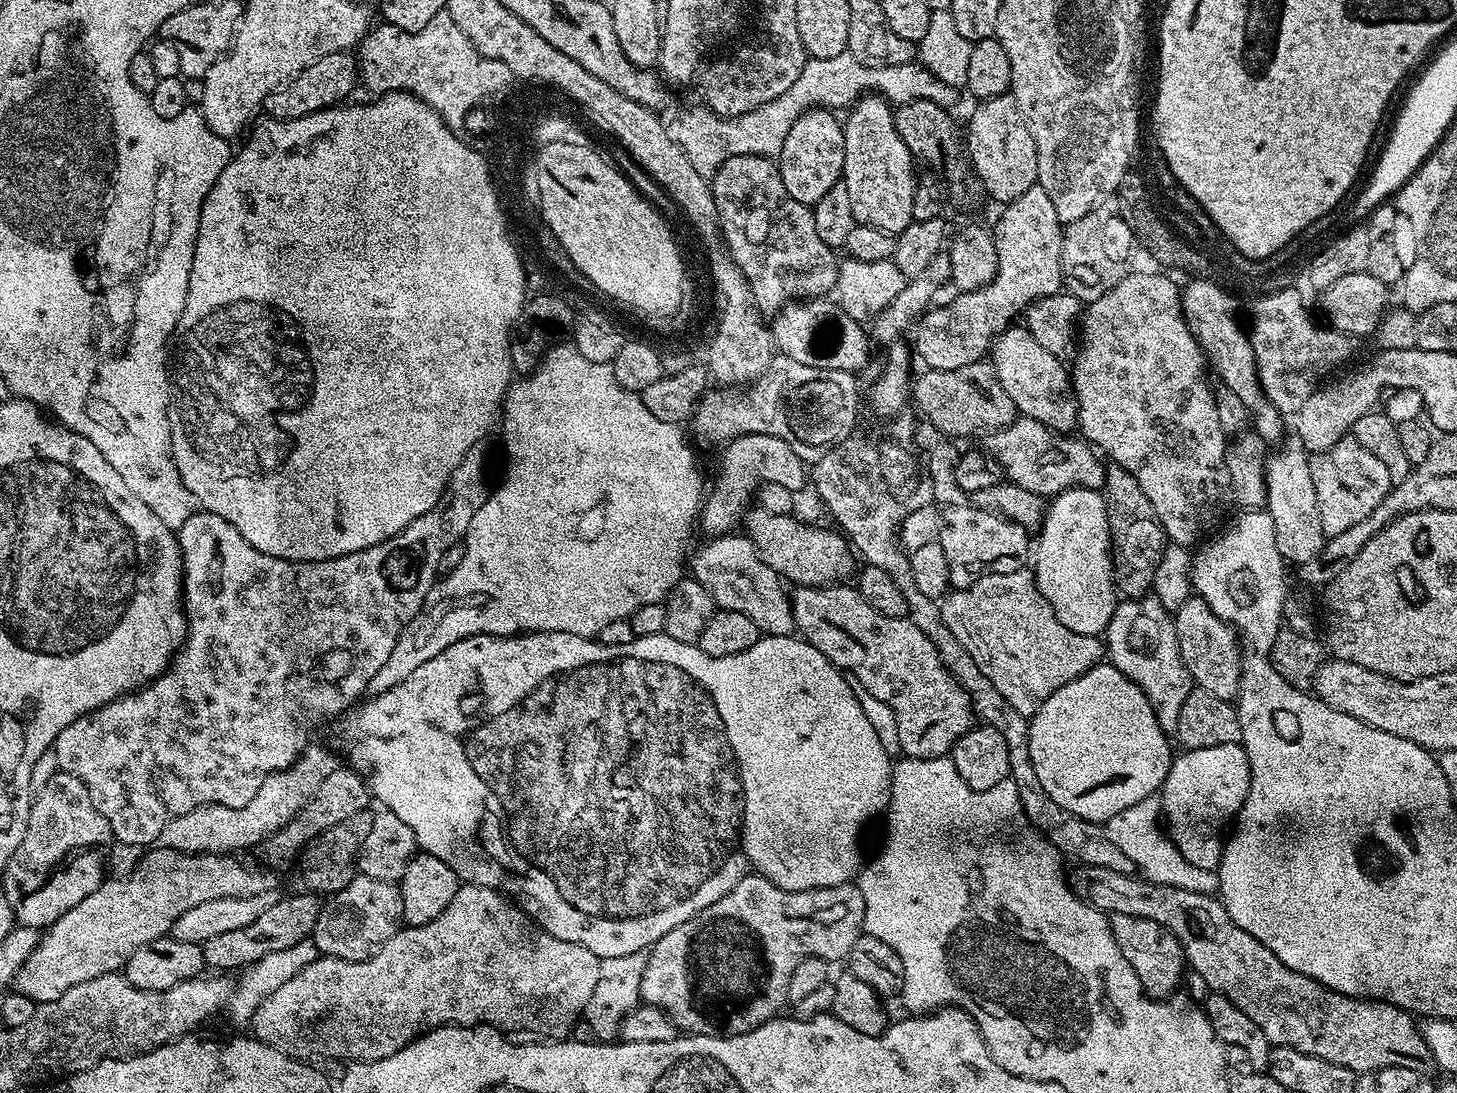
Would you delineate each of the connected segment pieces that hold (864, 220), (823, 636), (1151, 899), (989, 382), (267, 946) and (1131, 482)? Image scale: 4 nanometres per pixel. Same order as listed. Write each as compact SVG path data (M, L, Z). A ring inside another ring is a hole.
M869 94L861 96L855 104L851 105L847 113L848 121L843 121L844 129L844 175L842 183L850 193L850 203L854 210L854 218L857 224L874 226L880 230L886 230L898 234L906 230L913 222L912 207L914 206L914 190L918 172L915 172L914 161L910 150L906 148L906 142L898 138L898 126L894 126L894 108L883 96Z
M837 582L823 588L805 588L803 586L791 593L792 609L796 622L796 632L814 646L831 664L841 670L847 670L855 683L863 691L878 698L894 712L897 719L898 742L904 756L914 758L938 758L951 753L953 746L974 726L974 705L969 692L956 681L950 670L942 662L934 642L914 622L907 618L886 618L862 598L855 587L847 588L844 582Z
M1080 864L1077 869L1076 873L1071 873L1070 883L1073 892L1075 892L1081 900L1084 900L1090 906L1094 906L1099 912L1105 914L1144 916L1148 920L1157 920L1162 926L1166 926L1166 930L1170 930L1170 934L1174 934L1182 942L1187 967L1191 969L1191 971L1193 968L1193 970L1204 979L1205 989L1226 994L1226 998L1230 998L1230 1002L1234 1002L1238 1006L1238 1010L1242 1010L1247 1014L1249 1018L1259 1026L1262 1030L1262 1034L1266 1034L1269 1045L1277 1048L1293 1048L1302 1054L1314 1054L1314 1058L1326 1058L1326 1062L1334 1062L1334 1066L1346 1066L1346 1070L1350 1070L1357 1074L1362 1072L1376 1073L1379 1068L1385 1068L1386 1066L1410 1066L1410 1070L1414 1070L1418 1073L1423 1073L1425 1071L1424 1068L1431 1069L1433 1067L1432 1055L1424 1041L1421 1025L1414 1019L1413 1013L1405 1012L1404 1009L1394 1006L1393 1004L1387 1004L1384 1000L1362 1000L1359 996L1347 996L1341 992L1335 992L1326 986L1322 986L1318 982L1314 982L1314 978L1306 978L1306 974L1298 974L1294 970L1290 970L1290 966L1286 966L1286 962L1281 962L1281 960L1278 959L1278 954L1274 954L1274 950L1266 950L1266 946L1262 946L1262 942L1258 942L1258 938L1254 938L1254 934L1242 930L1242 926L1238 926L1232 921L1230 914L1224 909L1223 899L1217 898L1215 895L1207 896L1206 894L1198 894L1197 892L1182 890L1181 888L1166 886L1165 884L1153 884L1152 881L1145 880L1136 874L1119 872L1118 870L1106 870L1106 866Z
M987 359L970 362L970 366L958 366L958 370L930 368L921 373L910 385L911 403L916 403L927 423L949 438L972 436L975 432L991 434L1018 419L1014 402L1010 402L1006 390L1002 390L1002 382L998 382L998 374Z
M315 895L283 896L277 899L274 906L270 906L250 926L242 926L238 930L230 930L226 934L218 934L210 938L202 946L204 963L209 969L238 968L245 970L252 964L259 962L266 954L277 953L278 950L289 949L298 942L309 939L314 930L314 922L318 922L321 901Z
M1109 463L1104 477L1102 495L1108 506L1108 533L1112 539L1112 580L1116 591L1124 598L1139 598L1151 593L1154 570L1158 570L1158 558L1166 547L1164 527L1156 521L1150 498L1138 486L1138 478L1125 468Z

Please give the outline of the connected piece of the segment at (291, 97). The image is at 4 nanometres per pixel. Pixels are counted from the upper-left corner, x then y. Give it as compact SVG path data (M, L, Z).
M351 51L326 54L314 66L306 66L292 80L280 84L264 99L263 111L273 120L293 120L306 114L321 112L323 108L343 105L355 88L358 88L358 60Z

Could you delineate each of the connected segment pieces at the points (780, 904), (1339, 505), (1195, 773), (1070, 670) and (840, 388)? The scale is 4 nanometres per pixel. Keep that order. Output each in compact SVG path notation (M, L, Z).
M741 875L740 881L734 886L734 890L722 894L722 898L718 898L718 902L706 906L706 910L686 918L686 922L682 922L682 926L674 926L674 930L670 930L670 934L658 938L658 942L652 945L650 949L648 964L644 967L642 974L641 1001L661 1008L676 1023L677 1029L680 1029L683 1033L693 1036L741 1036L758 1026L762 1026L767 1020L773 1019L779 1013L776 1011L780 1007L785 1007L788 999L788 987L790 986L790 974L794 974L798 962L802 962L811 956L817 956L829 962L843 961L847 957L848 951L854 946L854 942L858 942L858 938L864 932L866 902L862 902L862 890L855 883L839 884L833 888L783 892L777 884L770 882L765 876L751 875Z
M1345 438L1330 450L1317 452L1308 461L1310 474L1314 478L1314 494L1318 498L1318 514L1322 518L1325 537L1331 538L1350 530L1357 522L1362 522L1386 498L1392 489L1392 479L1386 466L1379 458L1374 458L1366 446L1356 440Z
M1243 743L1227 744L1226 746L1206 746L1206 750L1194 750L1193 748L1189 748L1181 751L1179 755L1173 759L1162 789L1162 816L1166 821L1166 831L1168 835L1171 836L1172 840L1176 843L1176 848L1182 856L1186 858L1188 864L1192 864L1196 868L1219 869L1220 859L1224 853L1226 843L1226 833L1229 831L1230 825L1235 821L1236 815L1242 810L1242 806L1246 802L1246 794L1250 794L1250 762L1248 761L1248 755L1246 754Z
M1027 567L1010 574L990 574L969 588L953 591L940 604L940 613L954 638L978 662L978 670L1018 710L1031 718L1066 682L1086 674L1106 656L1100 636L1074 634L1054 614L1050 602L1038 590L1036 573Z
M783 354L773 355L772 361L761 373L756 380L747 385L746 390L737 390L735 387L717 387L717 392L713 390L705 391L704 395L700 397L700 400L696 403L695 410L692 411L692 418L690 421L690 427L692 432L696 435L695 443L700 444L717 444L717 446L723 446L728 443L729 440L738 438L739 436L749 436L751 432L754 434L770 434L771 436L777 436L782 438L782 442L786 442L793 450L794 454L798 454L798 458L802 458L805 462L815 462L821 460L825 454L838 447L843 440L847 440L849 436L853 435L857 431L856 419L860 416L860 388L856 385L857 377L850 372L843 372L842 370L822 370L818 366L802 366L802 362L794 362L794 358L785 356Z

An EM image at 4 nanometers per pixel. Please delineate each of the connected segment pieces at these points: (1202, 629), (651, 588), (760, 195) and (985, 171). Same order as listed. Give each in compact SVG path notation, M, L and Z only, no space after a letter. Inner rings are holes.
M1191 595L1175 612L1176 637L1182 662L1192 675L1195 687L1205 688L1218 698L1235 701L1240 690L1240 641L1238 633L1227 624L1198 595Z
M661 422L660 424L502 424L504 452L508 455L508 465L504 468L504 481L497 488L495 485L489 491L482 510L478 510L478 514L474 514L474 518L470 518L470 526L463 539L466 546L466 555L462 558L462 562L458 562L458 566L454 566L454 570L449 576L440 576L436 583L432 585L431 590L426 594L424 605L418 610L418 614L400 631L400 639L394 642L394 650L390 650L390 658L386 658L386 662L382 665L386 666L386 663L388 663L388 672L379 674L380 678L390 680L400 668L404 668L404 672L408 676L414 674L412 664L422 666L422 662L430 662L430 658L434 658L434 654L442 654L442 650L446 650L446 646L454 646L454 642L462 642L462 638L470 638L471 636L519 636L530 632L565 632L575 636L596 638L599 637L602 626L606 626L610 622L629 619L642 606L661 603L667 597L668 591L685 575L686 552L684 556L684 543L687 542L688 535L692 532L692 524L694 528L697 523L702 501L706 495L706 480L704 484L703 478L700 477L700 468L696 465L696 456L692 453L693 445L691 443L688 445L684 441L683 431L685 432L685 429L681 425L671 424L670 422Z
M735 156L734 158L730 158L711 176L710 183L712 186L712 197L716 203L716 218L720 221L719 235L722 237L722 240L724 236L724 241L722 241L723 247L726 249L728 255L732 257L732 261L742 270L746 282L750 282L750 290L754 290L754 302L758 305L760 311L764 313L765 317L775 317L777 313L783 311L788 304L793 302L827 297L835 289L836 279L840 273L837 253L830 246L826 246L826 242L822 242L822 237L818 235L818 229L814 227L814 214L811 207L798 202L798 198L790 198L790 194L782 182L782 174L779 167L769 157Z
M999 96L981 100L975 105L972 117L966 124L966 151L975 179L1003 206L1022 198L1026 190L1038 183L1038 154L1034 150L1034 138L1018 110L1018 102L1013 96Z

